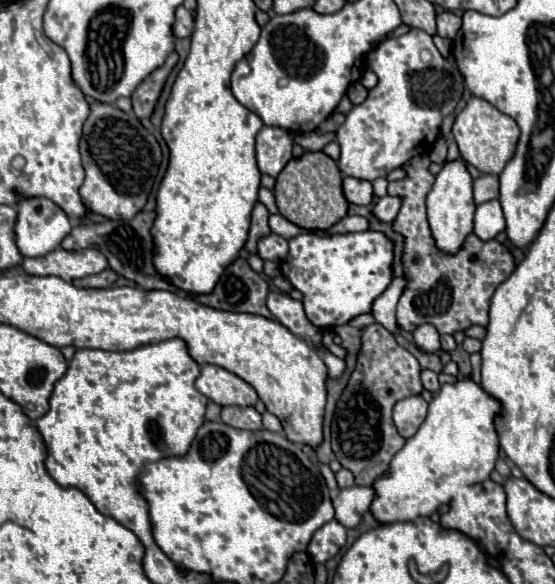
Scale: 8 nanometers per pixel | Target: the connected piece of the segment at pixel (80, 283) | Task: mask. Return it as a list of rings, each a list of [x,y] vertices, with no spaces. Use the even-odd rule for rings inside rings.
[[[104,269],[102,273],[98,273],[98,275],[90,275],[90,277],[82,277],[82,279],[74,279],[72,281],[72,285],[74,287],[110,287],[114,281],[118,279],[118,275],[116,275],[116,271],[112,271],[112,269]]]

